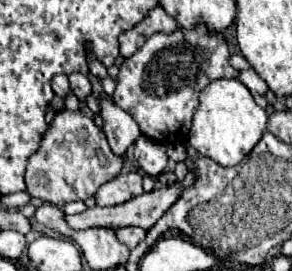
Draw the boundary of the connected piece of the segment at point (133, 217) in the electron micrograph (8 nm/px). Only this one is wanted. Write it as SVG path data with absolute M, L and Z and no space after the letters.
M191 166L189 172L185 174L185 178L181 182L173 182L171 186L165 186L165 188L159 188L159 190L151 190L151 192L143 192L141 196L137 198L131 198L129 202L125 204L117 204L117 206L95 206L95 208L87 208L85 212L81 214L75 214L75 216L67 216L65 214L65 222L73 228L73 230L85 230L85 228L123 228L123 226L139 226L143 230L149 230L155 220L159 220L159 216L163 216L163 212L167 212L167 208L177 202L177 198L183 194L185 188L193 186L195 184L195 168Z

